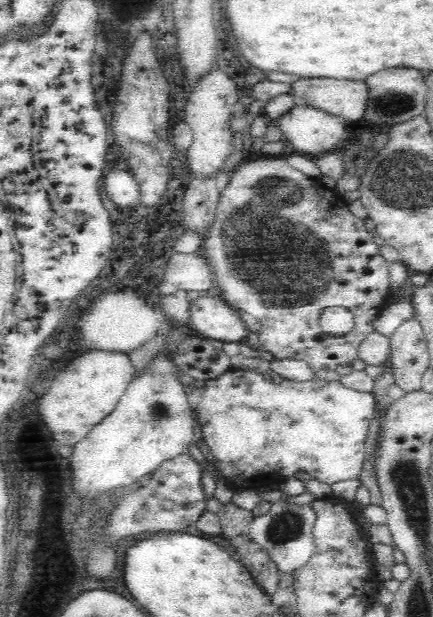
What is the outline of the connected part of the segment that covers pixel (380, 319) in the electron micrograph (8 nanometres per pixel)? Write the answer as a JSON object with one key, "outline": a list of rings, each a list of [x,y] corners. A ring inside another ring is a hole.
{"outline":[[[409,293],[400,296],[373,319],[373,330],[389,338],[404,320],[413,318],[413,302]]]}

